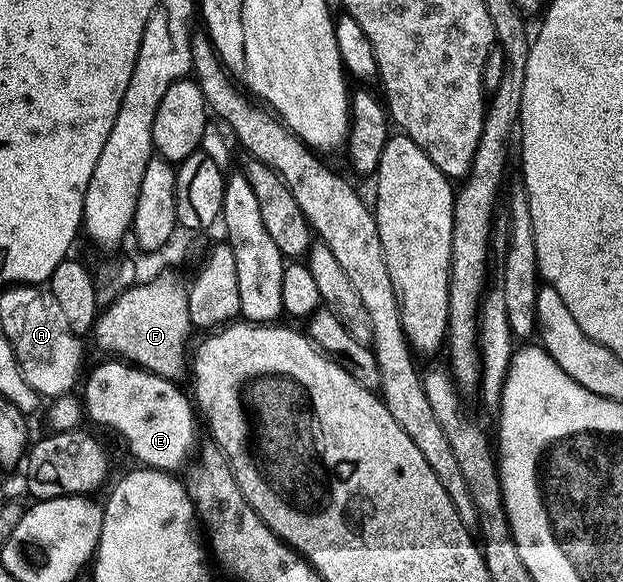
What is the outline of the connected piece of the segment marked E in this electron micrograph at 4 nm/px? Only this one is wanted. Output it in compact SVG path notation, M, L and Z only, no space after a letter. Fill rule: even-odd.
M107 360L104 366L99 366L91 374L87 382L87 410L91 418L99 426L108 426L111 430L120 430L127 438L127 446L136 458L136 463L152 470L164 472L179 472L187 462L187 450L195 446L195 418L196 411L193 402L179 391L180 387L174 382L165 380L161 376L144 370L123 360Z

